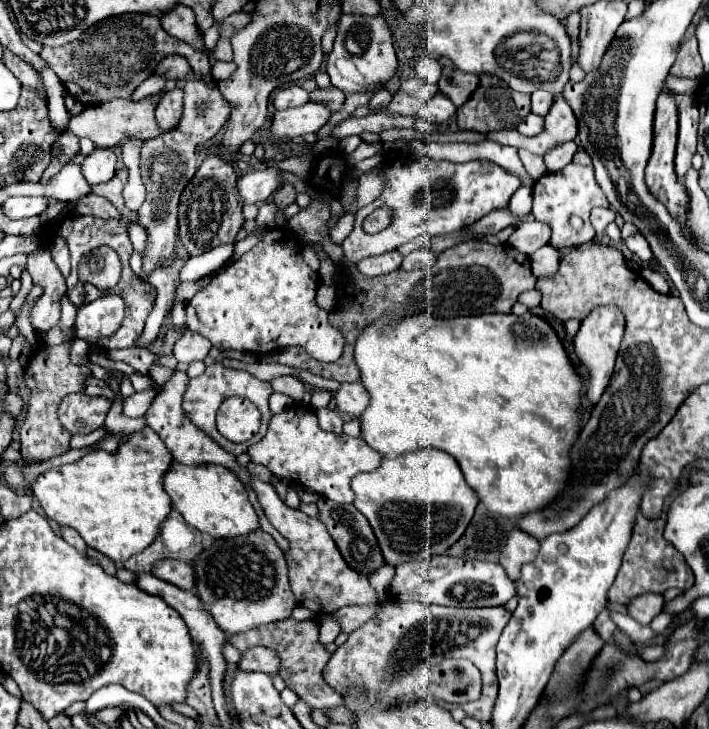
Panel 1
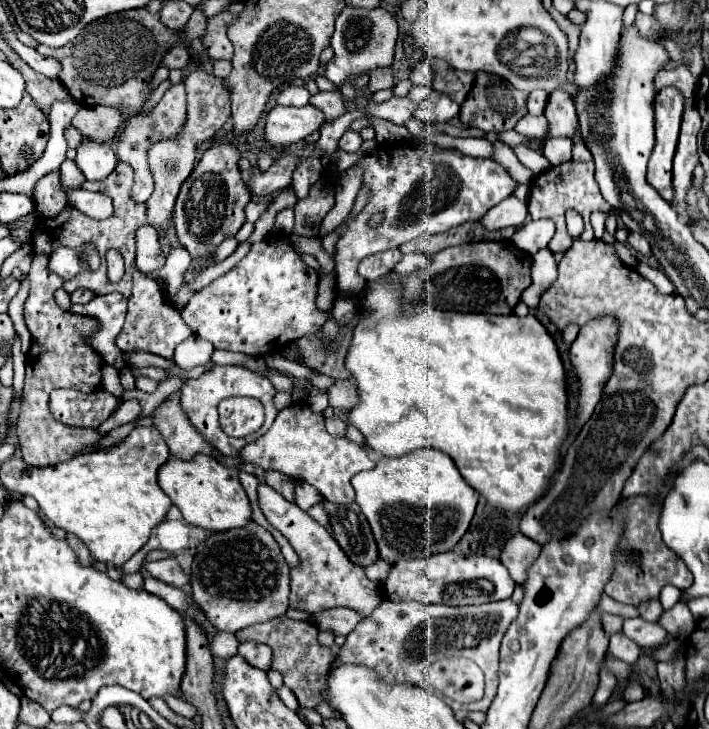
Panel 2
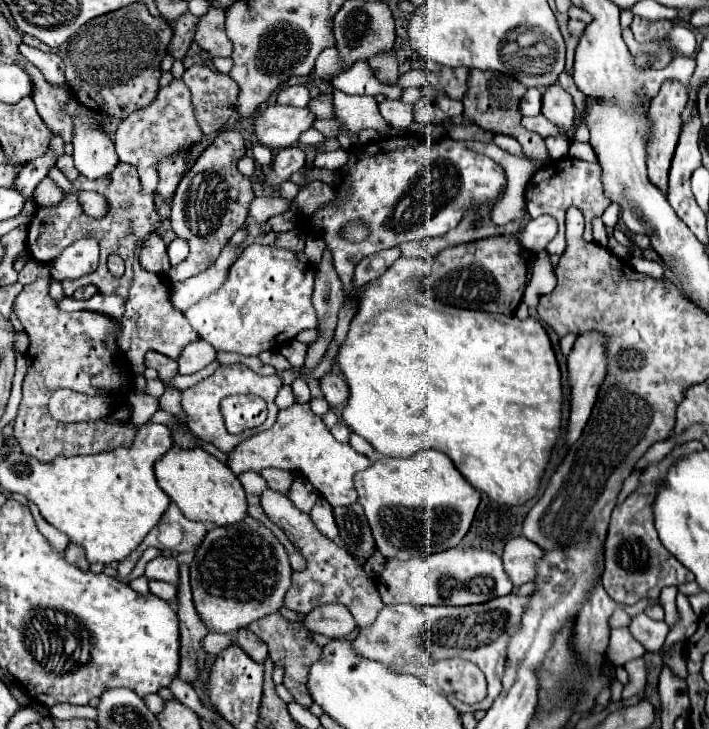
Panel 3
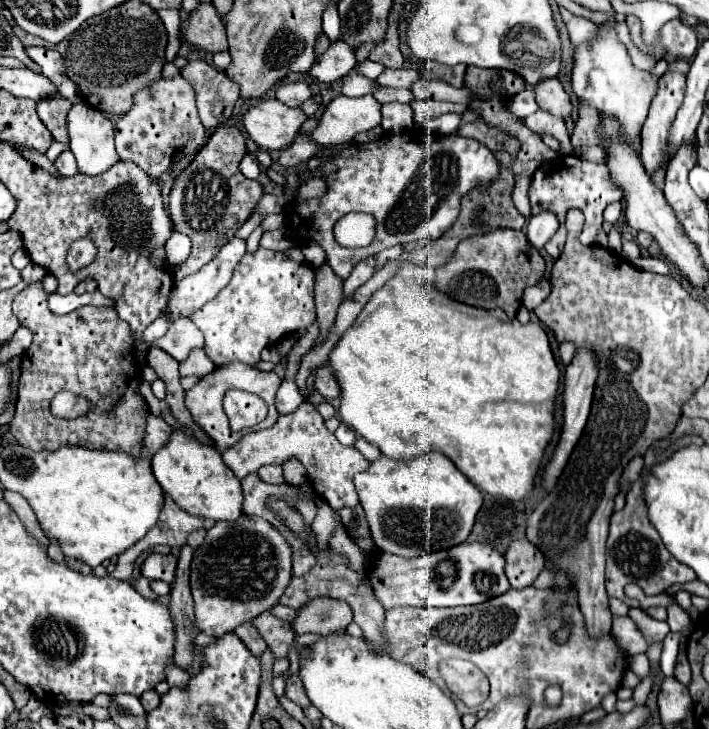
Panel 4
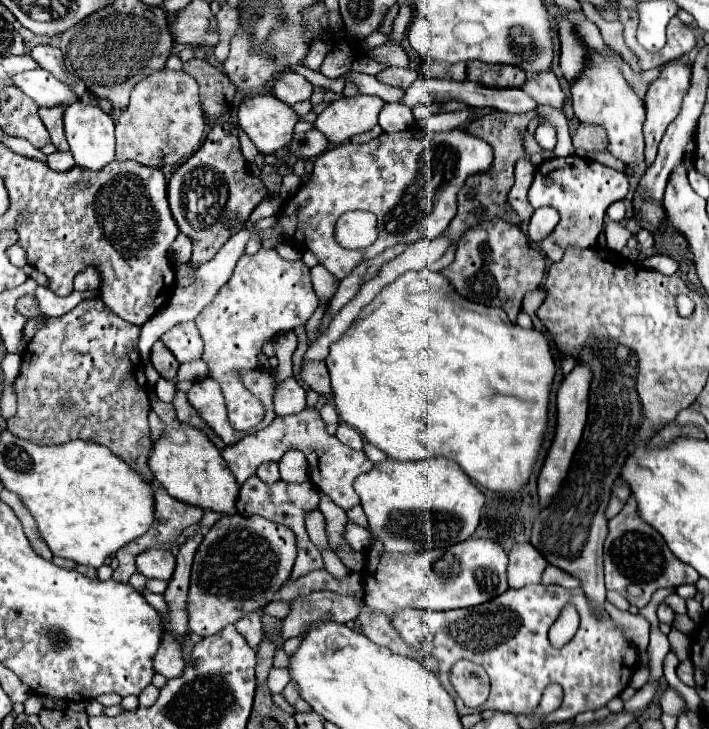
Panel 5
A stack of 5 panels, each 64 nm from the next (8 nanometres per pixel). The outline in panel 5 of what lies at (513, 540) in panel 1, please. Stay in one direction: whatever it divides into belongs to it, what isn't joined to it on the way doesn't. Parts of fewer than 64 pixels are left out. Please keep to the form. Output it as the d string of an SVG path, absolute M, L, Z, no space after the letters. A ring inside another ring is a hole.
M514 544L508 552L508 584L510 588L524 588L528 584L538 584L548 562L530 544Z

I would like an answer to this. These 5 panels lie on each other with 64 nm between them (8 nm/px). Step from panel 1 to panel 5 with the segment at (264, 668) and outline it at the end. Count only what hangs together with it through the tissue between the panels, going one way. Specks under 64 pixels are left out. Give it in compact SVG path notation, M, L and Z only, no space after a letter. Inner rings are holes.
M252 612L252 616L244 616L244 620L238 620L236 630L244 636L248 646L252 650L258 650L262 642L262 624L260 624L260 612Z

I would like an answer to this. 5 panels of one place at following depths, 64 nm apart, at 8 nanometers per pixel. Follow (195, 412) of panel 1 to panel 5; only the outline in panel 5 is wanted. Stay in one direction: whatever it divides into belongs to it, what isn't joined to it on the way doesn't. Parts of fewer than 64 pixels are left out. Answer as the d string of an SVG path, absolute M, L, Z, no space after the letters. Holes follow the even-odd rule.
M244 370L240 372L240 382L256 396L262 400L264 408L266 408L266 416L264 420L256 426L256 430L262 430L266 426L272 424L272 420L276 418L276 412L274 412L274 406L272 406L272 396L274 396L274 390L276 390L276 380L270 372L264 372L264 370ZM210 376L196 380L188 392L188 402L200 414L200 418L224 440L226 446L232 446L240 438L246 436L246 432L236 432L228 424L224 396L222 396L222 388L220 388L218 380L214 380Z

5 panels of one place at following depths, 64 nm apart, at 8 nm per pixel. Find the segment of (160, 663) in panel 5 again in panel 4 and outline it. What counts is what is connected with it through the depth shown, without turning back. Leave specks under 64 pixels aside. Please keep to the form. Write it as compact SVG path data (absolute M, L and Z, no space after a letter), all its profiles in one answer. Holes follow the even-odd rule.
M172 664L166 672L166 682L170 684L170 688L184 688L188 684L188 680L190 680L190 674L186 674L176 664Z

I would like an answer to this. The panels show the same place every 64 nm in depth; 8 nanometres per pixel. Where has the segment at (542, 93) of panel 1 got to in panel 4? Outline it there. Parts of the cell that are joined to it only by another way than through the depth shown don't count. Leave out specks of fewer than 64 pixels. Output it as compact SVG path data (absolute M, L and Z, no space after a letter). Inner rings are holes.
M526 88L524 92L516 94L512 104L508 104L510 110L518 116L518 118L524 118L524 116L530 116L538 110L538 104L536 104L536 96L534 96L534 90Z

